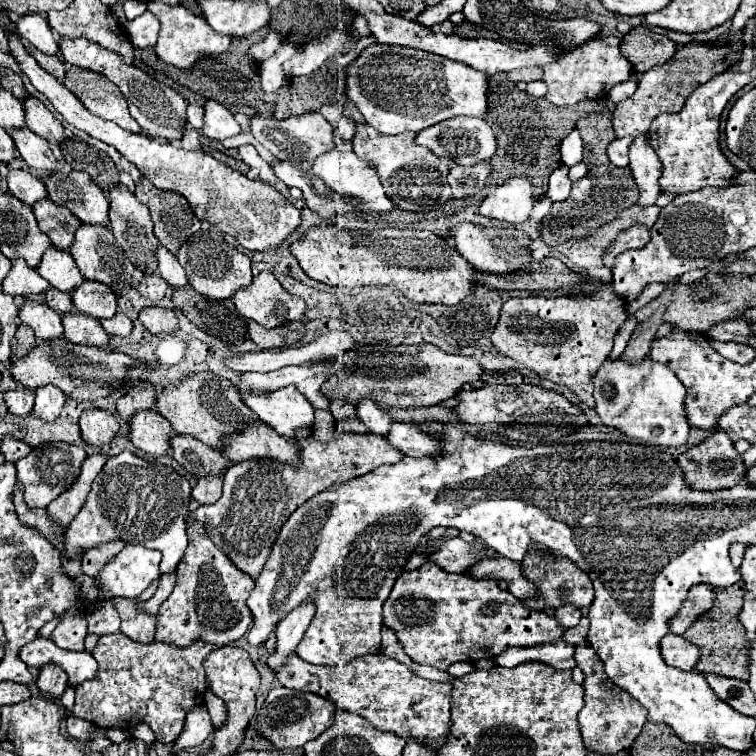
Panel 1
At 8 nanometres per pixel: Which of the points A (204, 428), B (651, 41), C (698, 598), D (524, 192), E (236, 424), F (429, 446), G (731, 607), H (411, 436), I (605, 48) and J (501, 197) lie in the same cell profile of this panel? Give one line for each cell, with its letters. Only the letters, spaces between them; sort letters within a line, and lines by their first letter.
A E
B
C
D J
F H
G
I

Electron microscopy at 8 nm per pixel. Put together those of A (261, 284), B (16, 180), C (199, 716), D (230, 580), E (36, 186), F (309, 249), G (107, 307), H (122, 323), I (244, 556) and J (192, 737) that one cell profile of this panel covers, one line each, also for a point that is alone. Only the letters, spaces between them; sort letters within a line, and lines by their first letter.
A
B E
C J
D
F
G
H
I

